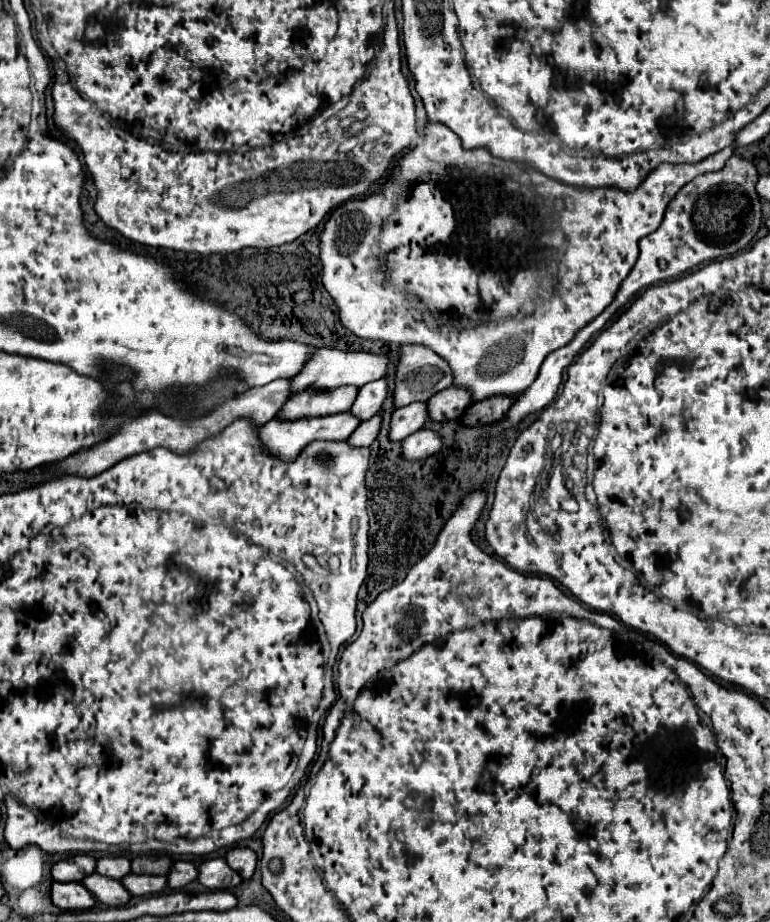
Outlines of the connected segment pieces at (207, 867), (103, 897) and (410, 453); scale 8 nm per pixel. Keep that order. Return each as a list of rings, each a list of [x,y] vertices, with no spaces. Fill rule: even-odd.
[[[210,858],[198,866],[198,882],[208,890],[226,890],[242,882],[238,872],[234,872],[224,858]]]
[[[90,874],[80,882],[94,898],[104,906],[124,906],[130,902],[130,894],[118,880],[110,880],[108,876]]]
[[[418,430],[414,432],[412,436],[408,436],[404,442],[402,442],[402,450],[400,450],[400,456],[404,460],[410,460],[410,462],[416,462],[416,460],[424,460],[432,454],[436,454],[442,446],[442,440],[436,432],[432,430]]]

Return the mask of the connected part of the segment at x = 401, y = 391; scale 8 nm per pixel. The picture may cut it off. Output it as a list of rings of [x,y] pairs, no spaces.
[[[400,346],[400,360],[394,378],[394,406],[402,408],[412,402],[426,402],[430,396],[452,386],[452,370],[446,360],[424,346]]]

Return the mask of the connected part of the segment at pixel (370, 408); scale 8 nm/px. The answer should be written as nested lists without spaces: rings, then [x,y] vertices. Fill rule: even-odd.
[[[384,378],[374,380],[358,390],[358,398],[350,408],[350,412],[358,416],[358,420],[368,420],[374,414],[378,414],[384,398],[386,398],[386,380]]]

